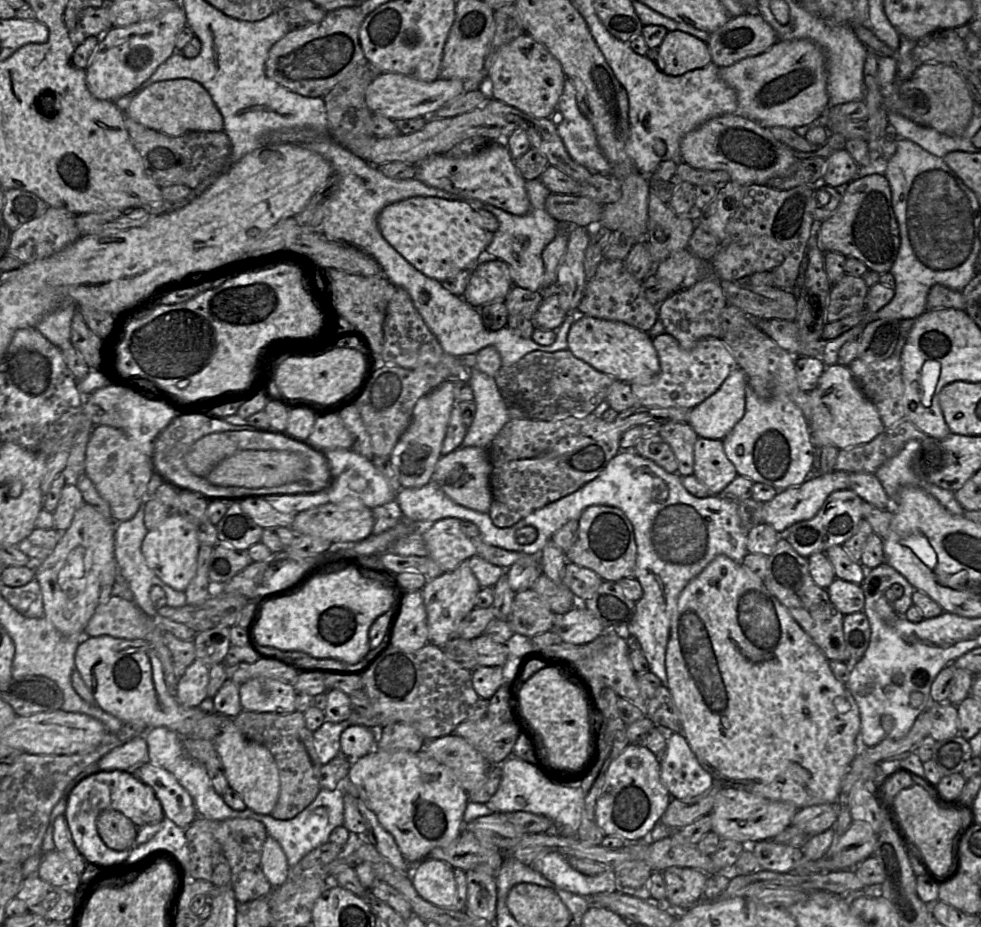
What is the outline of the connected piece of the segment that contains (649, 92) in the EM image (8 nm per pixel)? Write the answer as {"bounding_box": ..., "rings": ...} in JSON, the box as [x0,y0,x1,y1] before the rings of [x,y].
{"bounding_box":[591,14,738,174],"rings":[[[597,14],[593,15],[593,30],[591,31],[593,32],[591,33],[592,37],[613,70],[616,78],[627,92],[629,100],[629,122],[632,124],[634,133],[649,139],[651,145],[655,148],[653,174],[658,164],[662,161],[671,160],[676,163],[681,162],[680,142],[687,133],[711,118],[724,114],[738,113],[736,92],[721,79],[720,68],[715,64],[710,63],[703,68],[689,71],[680,76],[669,76],[646,56],[635,53],[628,43],[610,34],[599,20]]]}

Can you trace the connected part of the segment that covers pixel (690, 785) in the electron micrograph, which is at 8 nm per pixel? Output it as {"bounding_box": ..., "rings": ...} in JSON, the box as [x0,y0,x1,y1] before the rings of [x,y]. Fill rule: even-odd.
{"bounding_box":[660,732,715,800],"rings":[[[681,732],[668,733],[666,748],[661,758],[660,778],[671,797],[679,800],[701,795],[715,783],[712,775],[700,765]]]}

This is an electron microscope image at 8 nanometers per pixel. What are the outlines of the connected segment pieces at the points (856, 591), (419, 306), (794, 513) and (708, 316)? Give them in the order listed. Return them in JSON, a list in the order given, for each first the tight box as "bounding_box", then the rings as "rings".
[{"bounding_box":[826,578,865,614],"rings":[[[835,578],[826,590],[830,601],[842,614],[863,611],[865,595],[859,584]]]},{"bounding_box":[294,135,577,366],"rings":[[[325,135],[324,138],[316,139],[309,144],[294,144],[303,146],[321,154],[327,159],[333,167],[333,176],[331,177],[332,188],[325,196],[325,214],[323,221],[319,226],[319,233],[328,241],[340,242],[347,245],[354,246],[373,257],[381,267],[382,274],[396,287],[405,289],[416,310],[422,317],[426,326],[437,338],[443,351],[452,356],[461,356],[464,354],[477,354],[479,350],[487,346],[494,346],[501,357],[502,366],[511,366],[519,361],[526,354],[534,351],[542,351],[553,353],[557,351],[567,350],[567,335],[576,319],[577,313],[572,312],[567,314],[562,325],[556,330],[556,340],[552,345],[543,346],[534,342],[532,339],[525,339],[517,335],[510,327],[506,326],[497,331],[489,331],[483,324],[481,315],[472,310],[462,297],[453,295],[446,290],[441,282],[429,278],[423,273],[418,271],[413,265],[405,260],[382,236],[378,227],[378,215],[387,206],[392,203],[408,199],[411,197],[428,196],[438,197],[447,200],[459,199],[456,195],[446,192],[444,190],[429,186],[417,178],[412,179],[392,179],[383,175],[375,166],[367,163],[366,161],[356,157],[342,145],[334,141],[330,135]]]},{"bounding_box":[763,470,850,533],"rings":[[[834,470],[825,474],[811,475],[801,485],[779,490],[770,501],[765,502],[763,522],[771,525],[778,533],[785,532],[796,522],[814,517],[832,492],[849,488],[850,474],[846,471]]]},{"bounding_box":[658,273,727,349],"rings":[[[710,273],[693,287],[669,295],[658,305],[658,319],[663,323],[665,333],[673,336],[683,349],[693,349],[703,338],[722,338],[720,314],[727,301],[721,282],[714,273]]]}]

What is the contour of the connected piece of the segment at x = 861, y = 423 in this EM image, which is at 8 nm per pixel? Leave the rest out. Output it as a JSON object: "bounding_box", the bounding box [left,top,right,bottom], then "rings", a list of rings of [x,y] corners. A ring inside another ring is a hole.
{"bounding_box":[808,364,885,450],"rings":[[[840,364],[827,366],[816,387],[808,393],[810,398],[810,435],[816,448],[832,446],[838,450],[860,446],[872,441],[885,427],[874,404],[863,394],[850,370]]]}

